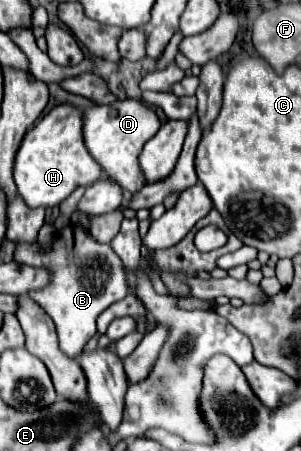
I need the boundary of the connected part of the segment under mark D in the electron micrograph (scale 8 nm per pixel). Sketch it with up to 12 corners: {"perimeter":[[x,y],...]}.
{"perimeter":[[138,100],[82,112],[84,144],[132,194],[142,146],[160,130]]}

